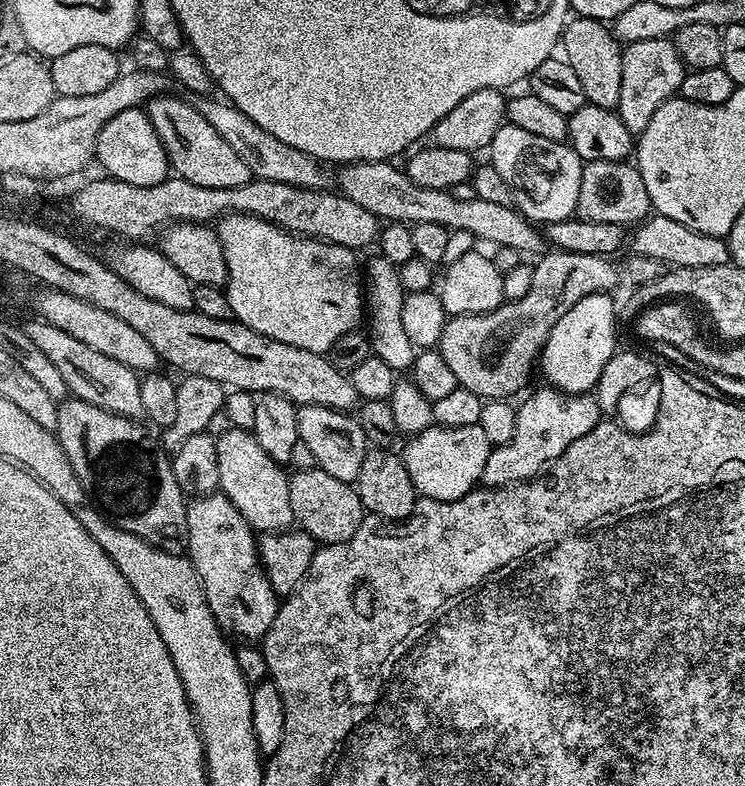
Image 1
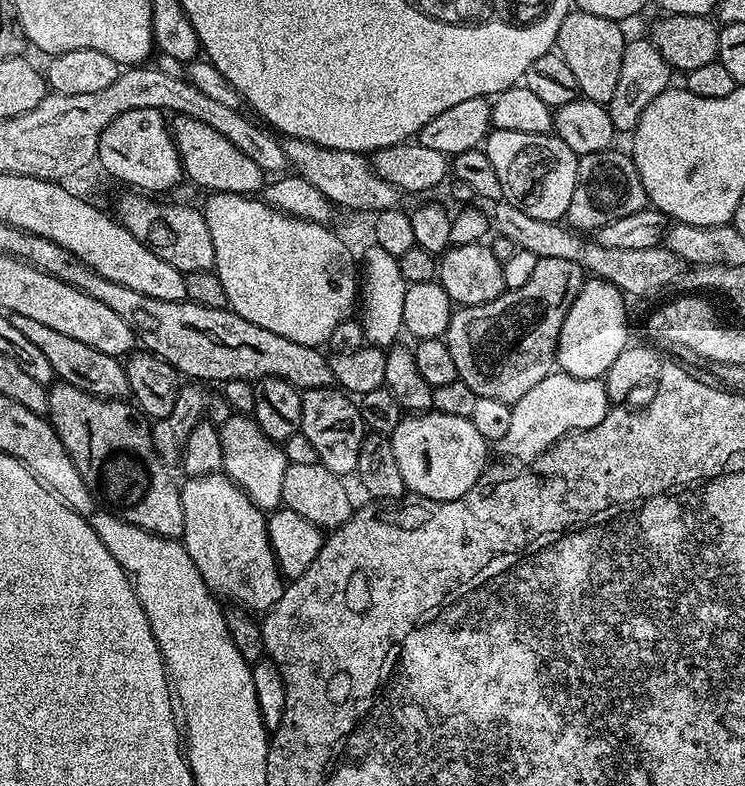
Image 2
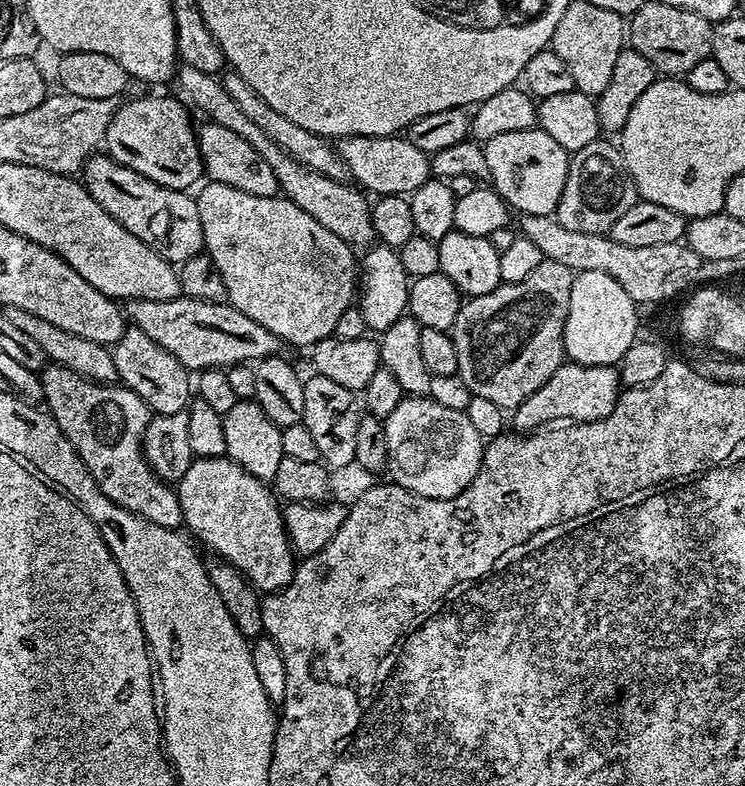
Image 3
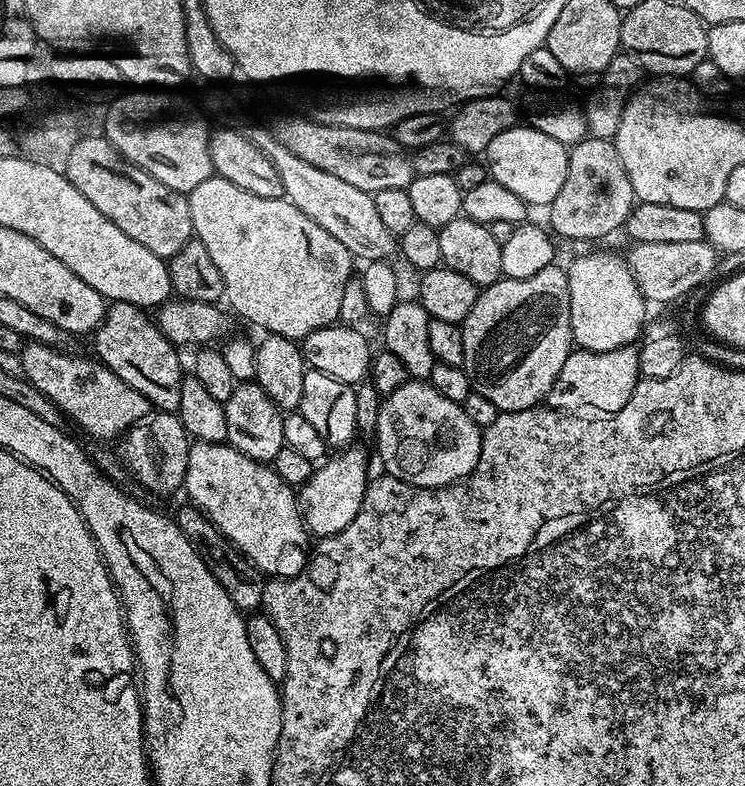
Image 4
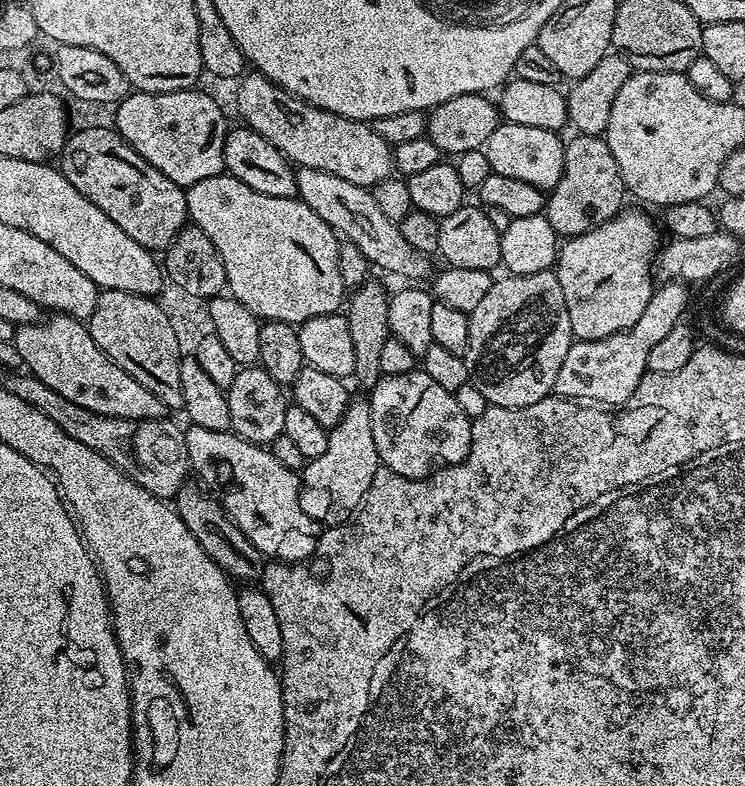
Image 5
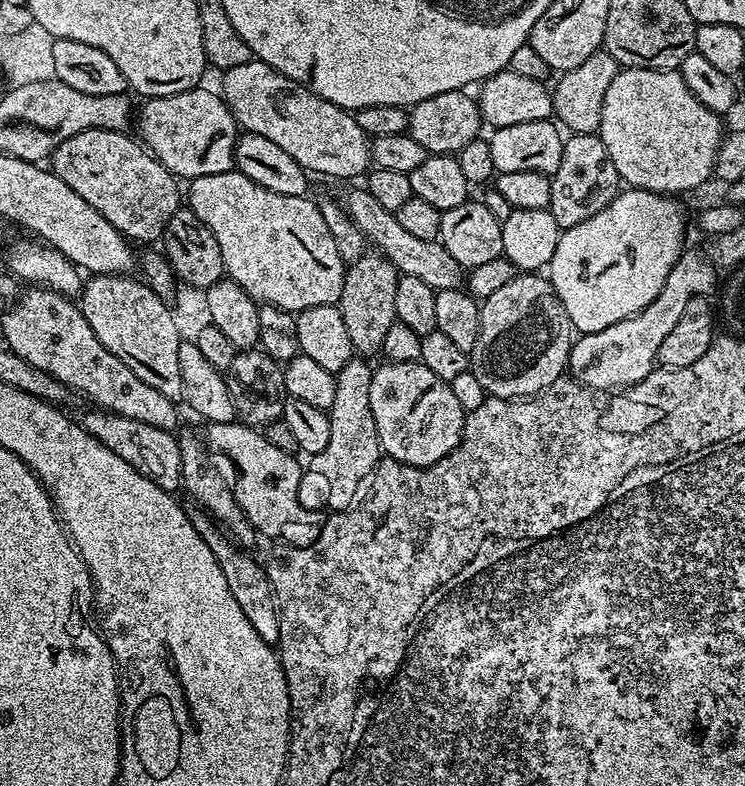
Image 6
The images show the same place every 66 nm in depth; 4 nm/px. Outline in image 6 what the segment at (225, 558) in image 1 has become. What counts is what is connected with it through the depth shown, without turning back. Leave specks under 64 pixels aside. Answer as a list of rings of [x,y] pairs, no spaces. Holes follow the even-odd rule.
[[[231,420],[230,422],[214,422],[213,424],[208,424],[205,429],[205,432],[202,432],[202,439],[204,447],[208,450],[209,457],[216,458],[216,456],[221,456],[221,458],[236,471],[232,476],[232,480],[230,476],[232,493],[238,502],[238,506],[244,511],[244,516],[252,523],[253,528],[256,529],[261,537],[280,536],[285,532],[285,534],[288,535],[285,537],[292,538],[292,535],[294,535],[299,528],[308,528],[311,526],[312,520],[314,520],[313,513],[309,512],[307,508],[302,507],[298,502],[298,486],[300,485],[300,477],[302,475],[302,464],[299,464],[299,462],[295,460],[297,457],[293,455],[293,453],[287,452],[286,450],[278,450],[278,446],[274,446],[274,442],[270,442],[263,431],[251,428],[249,424],[242,424],[236,420]]]

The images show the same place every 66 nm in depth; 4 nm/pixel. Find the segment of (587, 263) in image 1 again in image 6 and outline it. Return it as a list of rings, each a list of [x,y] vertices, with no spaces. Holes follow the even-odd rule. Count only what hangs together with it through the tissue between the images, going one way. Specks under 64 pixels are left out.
[[[517,274],[506,286],[483,297],[480,304],[478,342],[470,354],[470,370],[488,396],[503,400],[522,400],[537,396],[565,375],[568,355],[574,343],[574,329],[566,314],[566,306],[558,298],[552,281],[544,274]]]

